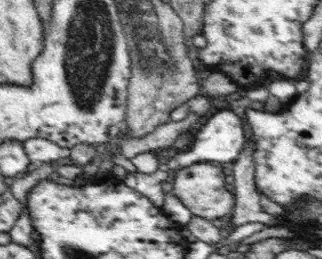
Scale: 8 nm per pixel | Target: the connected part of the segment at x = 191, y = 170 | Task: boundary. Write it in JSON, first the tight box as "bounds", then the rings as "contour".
{"bounds":[171,162,235,221],"contour":[[[196,162],[175,171],[171,190],[192,215],[210,221],[224,217],[235,204],[232,192],[226,190],[226,170],[208,162]]]}

